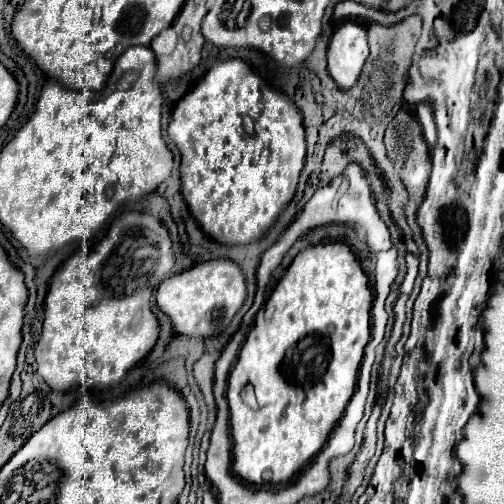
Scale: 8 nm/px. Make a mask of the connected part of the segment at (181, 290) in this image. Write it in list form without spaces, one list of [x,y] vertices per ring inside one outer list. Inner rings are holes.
[[[209,260],[165,278],[157,290],[157,306],[171,318],[177,334],[207,338],[223,332],[245,302],[245,274],[233,260]]]

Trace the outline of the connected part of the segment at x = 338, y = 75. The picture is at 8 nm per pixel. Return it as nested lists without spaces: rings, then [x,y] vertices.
[[[345,22],[331,36],[327,52],[327,70],[335,80],[335,84],[343,90],[353,88],[367,56],[369,56],[369,46],[367,46],[365,26],[355,22]]]

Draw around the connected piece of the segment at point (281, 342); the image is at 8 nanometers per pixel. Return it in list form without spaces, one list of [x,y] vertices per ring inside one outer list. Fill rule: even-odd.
[[[345,242],[315,244],[301,250],[277,288],[257,312],[255,324],[239,352],[229,374],[229,412],[233,436],[233,470],[251,484],[287,482],[301,466],[305,466],[325,444],[329,432],[341,418],[347,402],[355,392],[357,368],[363,348],[371,336],[371,302],[373,292],[367,276]],[[243,382],[253,382],[261,410],[253,412],[239,400]]]

